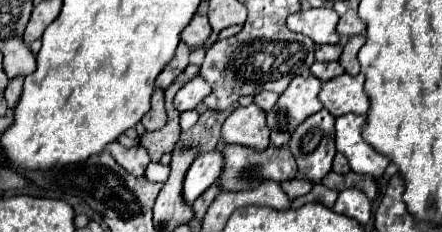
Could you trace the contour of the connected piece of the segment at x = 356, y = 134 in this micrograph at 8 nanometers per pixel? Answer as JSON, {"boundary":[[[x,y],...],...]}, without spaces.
{"boundary":[[[347,113],[337,117],[335,121],[335,145],[337,151],[343,153],[355,173],[371,175],[379,179],[389,165],[389,159],[377,153],[371,145],[367,145],[361,137],[361,127],[365,123],[363,115]]]}

